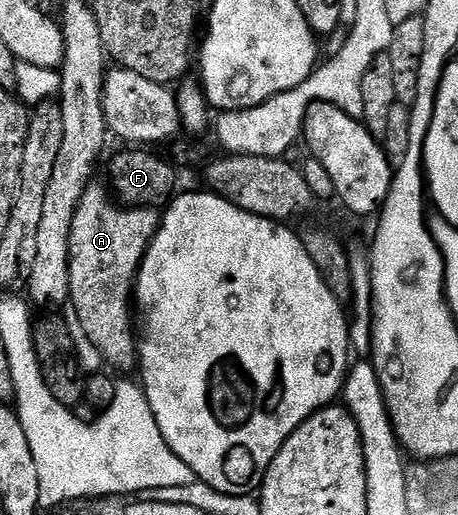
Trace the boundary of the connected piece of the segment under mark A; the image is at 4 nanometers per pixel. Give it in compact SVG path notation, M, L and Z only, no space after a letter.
M91 182L87 185L73 214L67 250L69 304L75 307L75 316L83 331L80 332L82 339L91 342L108 365L134 369L137 340L131 337L127 304L129 308L135 274L147 252L147 245L159 229L161 216L151 208L116 206L108 189L99 184Z

